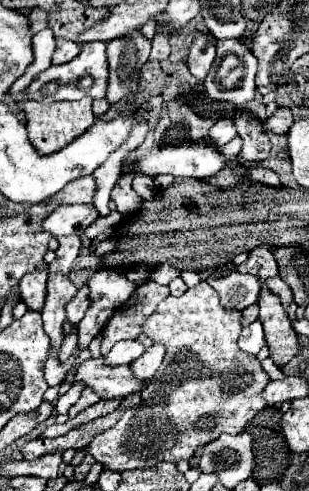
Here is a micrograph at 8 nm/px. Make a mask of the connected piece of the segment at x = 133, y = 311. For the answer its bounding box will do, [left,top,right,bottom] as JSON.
[102,281,170,355]

